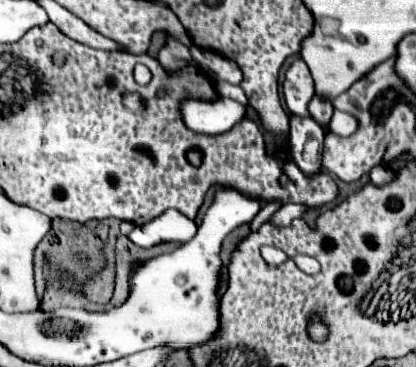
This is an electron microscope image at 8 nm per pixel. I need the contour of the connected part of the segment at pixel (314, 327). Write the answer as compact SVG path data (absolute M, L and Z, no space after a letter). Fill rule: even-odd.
M311 314L309 324L307 324L307 332L309 332L309 334L311 334L311 338L313 338L313 340L317 340L317 342L327 340L327 334L329 334L327 326L323 326L323 324L319 324L319 322L321 322L321 320L319 320L319 316Z

